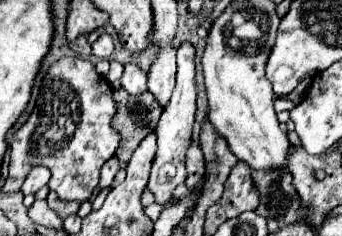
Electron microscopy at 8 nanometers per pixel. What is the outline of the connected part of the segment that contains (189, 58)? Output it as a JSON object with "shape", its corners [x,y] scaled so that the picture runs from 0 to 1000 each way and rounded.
{"shape":[[[535,182],[518,216],[518,360],[506,386],[506,411],[477,470],[465,530],[453,547],[459,564],[459,648],[447,674],[442,708],[442,750],[430,775],[430,801],[453,826],[453,860],[477,869],[488,843],[500,843],[506,801],[541,767],[541,640],[547,614],[558,614],[558,547],[564,547],[564,504],[570,504],[570,208],[558,182]]]}

